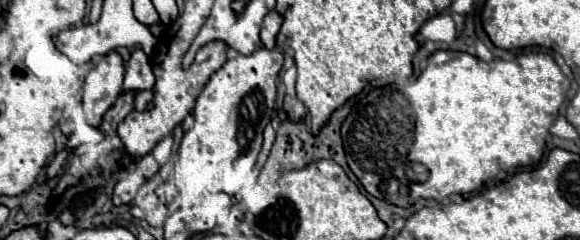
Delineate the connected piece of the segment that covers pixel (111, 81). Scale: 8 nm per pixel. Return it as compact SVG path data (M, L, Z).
M111 51L87 75L83 83L83 113L91 127L99 127L105 111L121 93L125 67L121 55Z

